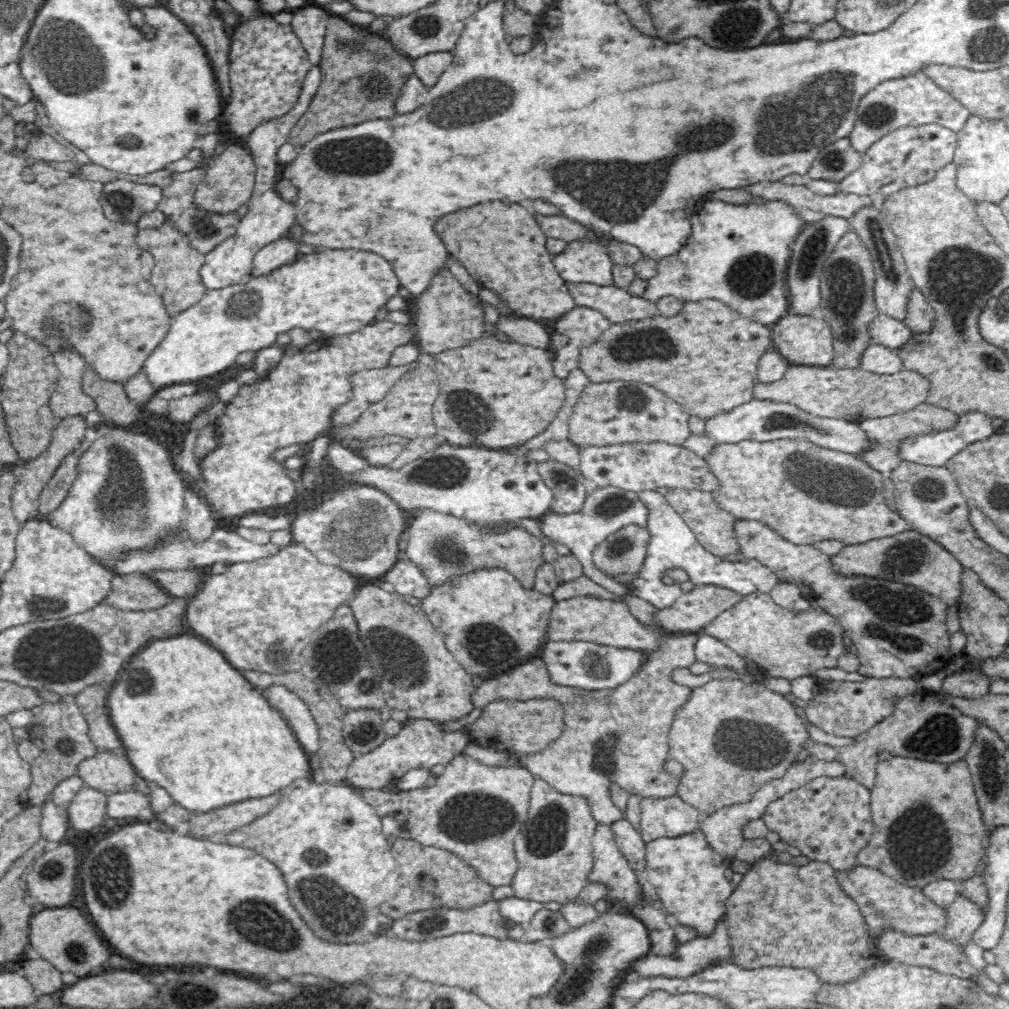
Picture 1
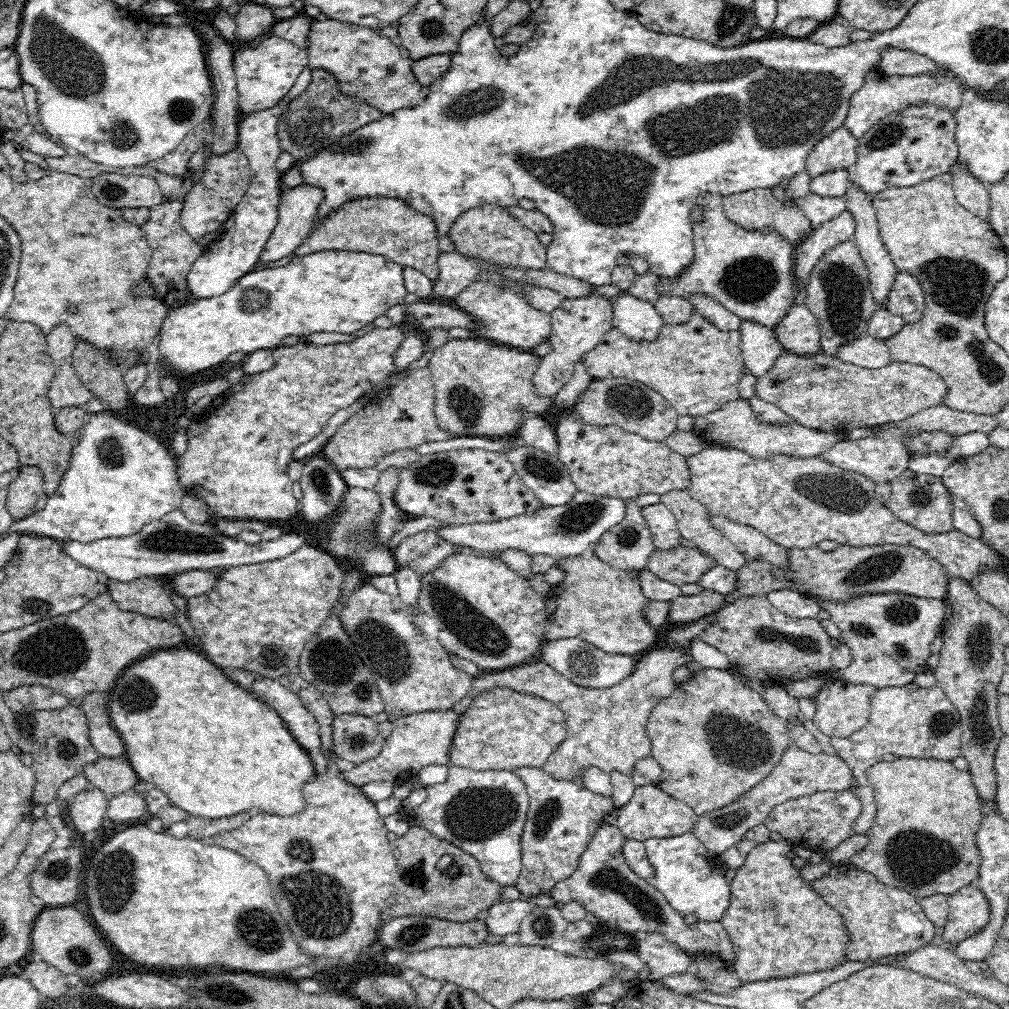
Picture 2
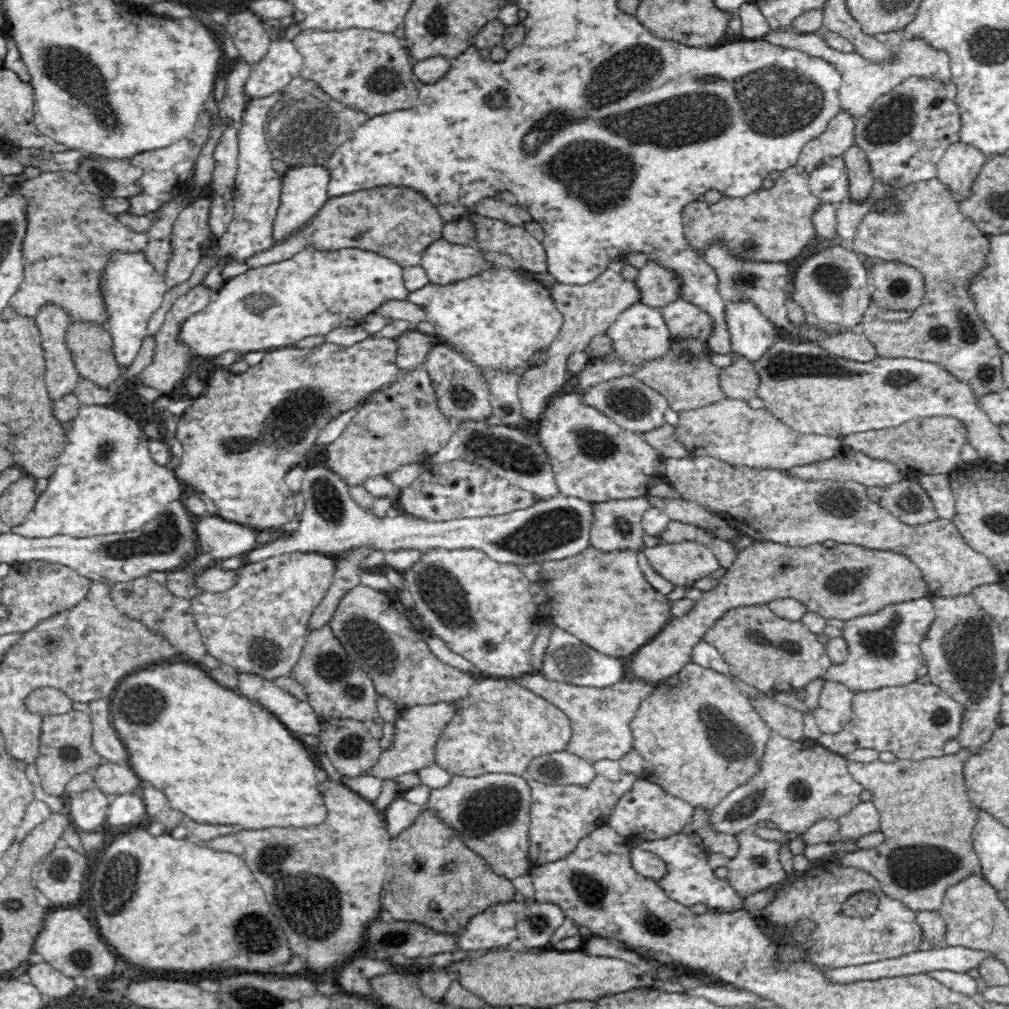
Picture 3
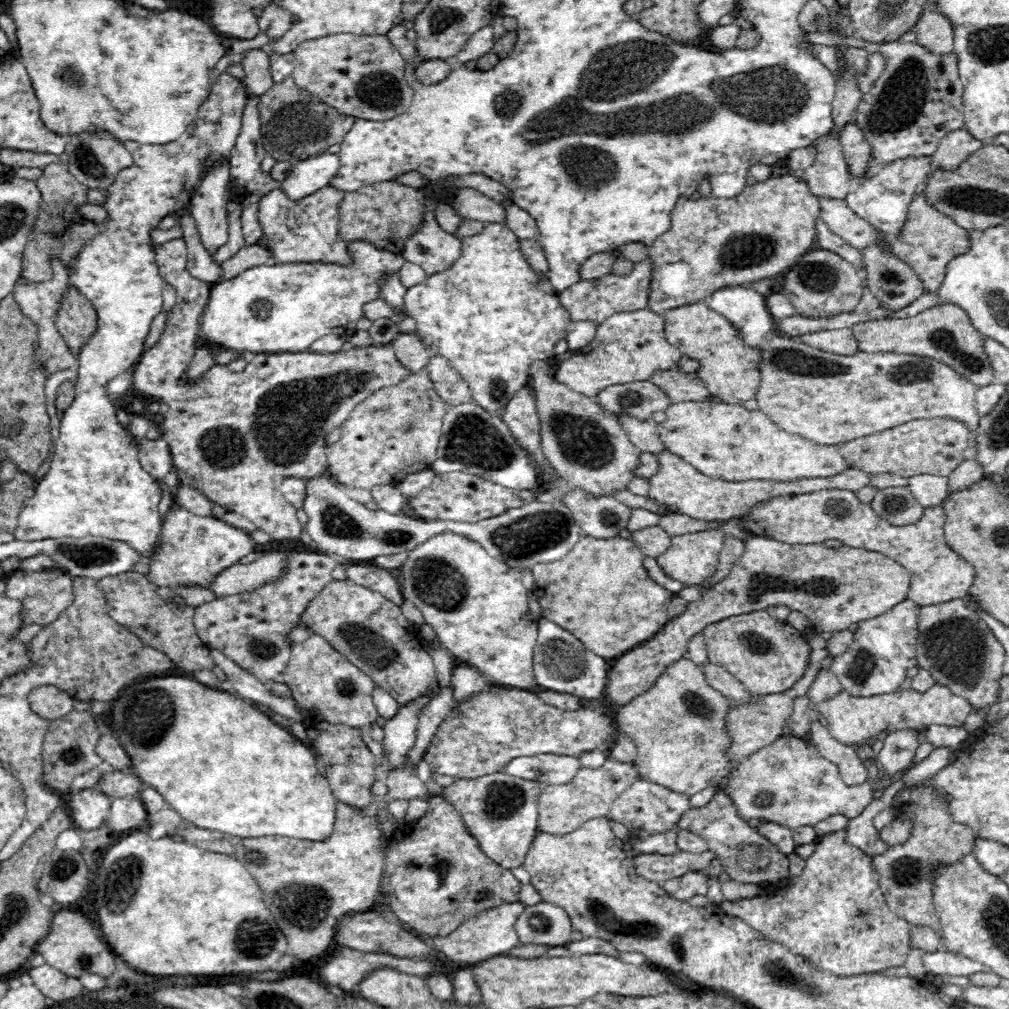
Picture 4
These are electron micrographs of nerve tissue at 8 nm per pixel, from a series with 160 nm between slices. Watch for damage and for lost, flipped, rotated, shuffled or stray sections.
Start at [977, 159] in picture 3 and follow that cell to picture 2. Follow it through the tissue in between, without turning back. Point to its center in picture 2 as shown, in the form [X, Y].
[976, 198]

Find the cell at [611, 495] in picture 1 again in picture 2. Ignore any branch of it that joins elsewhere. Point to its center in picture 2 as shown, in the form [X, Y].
[569, 530]

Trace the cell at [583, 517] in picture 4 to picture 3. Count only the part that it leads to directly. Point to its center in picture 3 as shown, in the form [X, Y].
[617, 526]

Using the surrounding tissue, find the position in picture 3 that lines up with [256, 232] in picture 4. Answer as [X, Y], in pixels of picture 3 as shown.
[256, 232]

